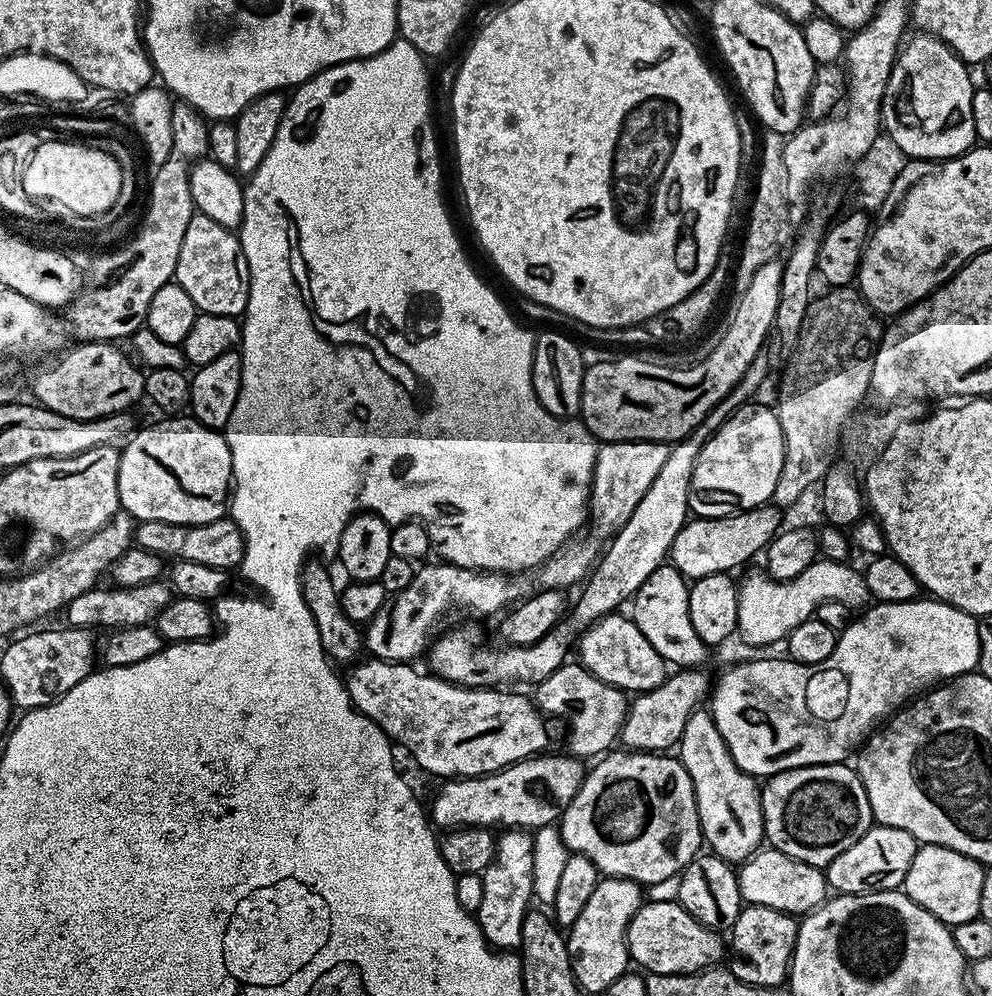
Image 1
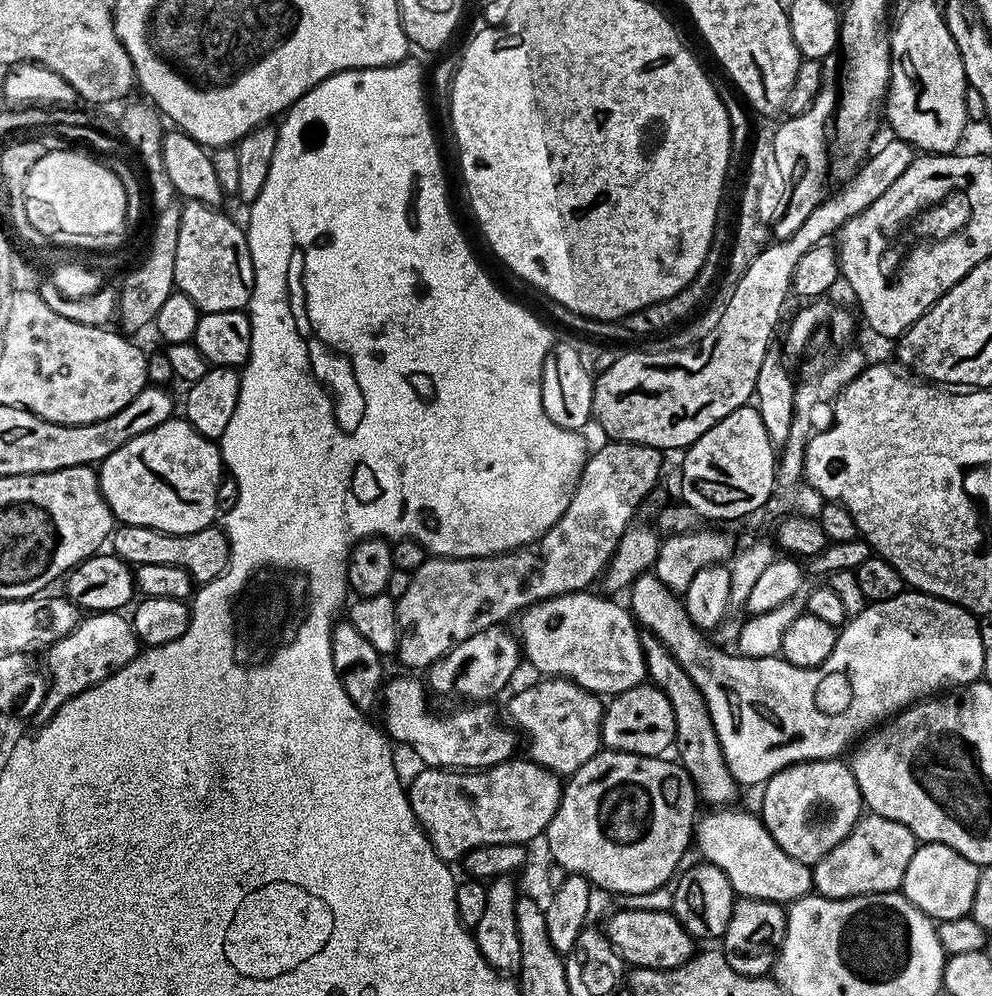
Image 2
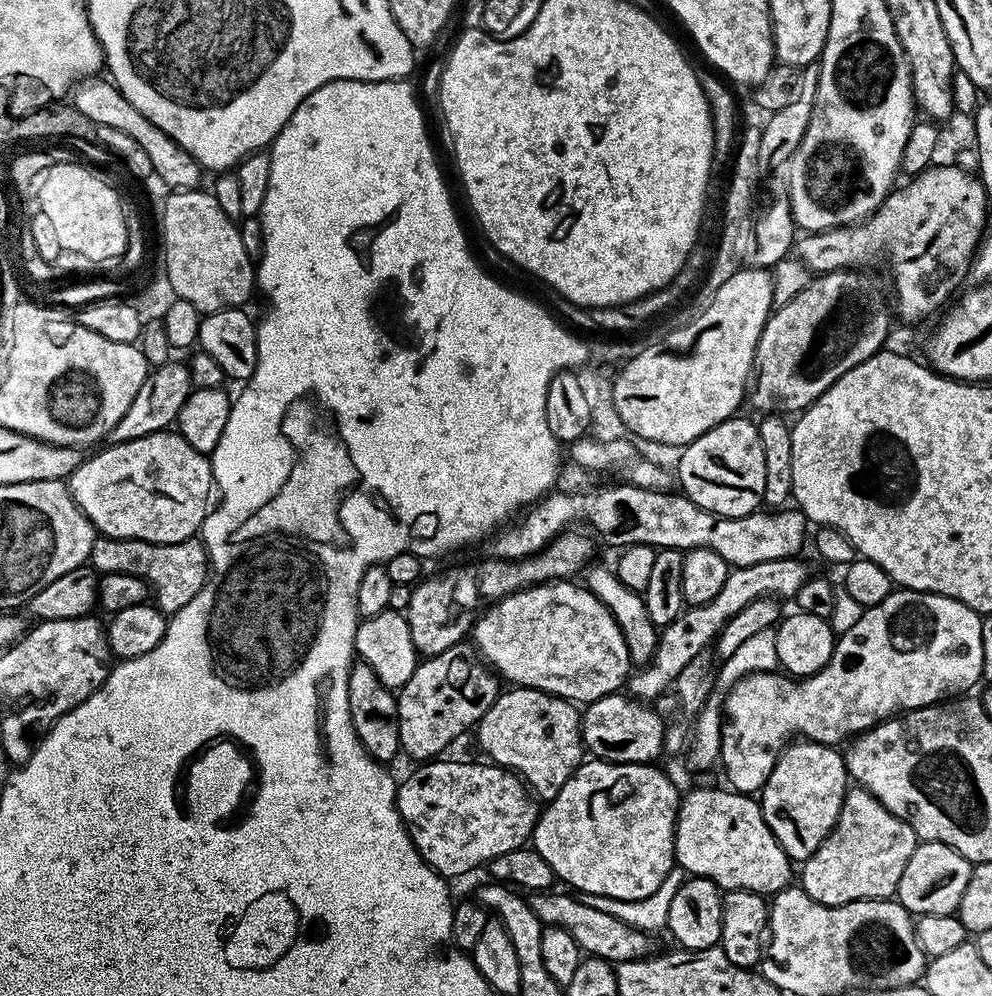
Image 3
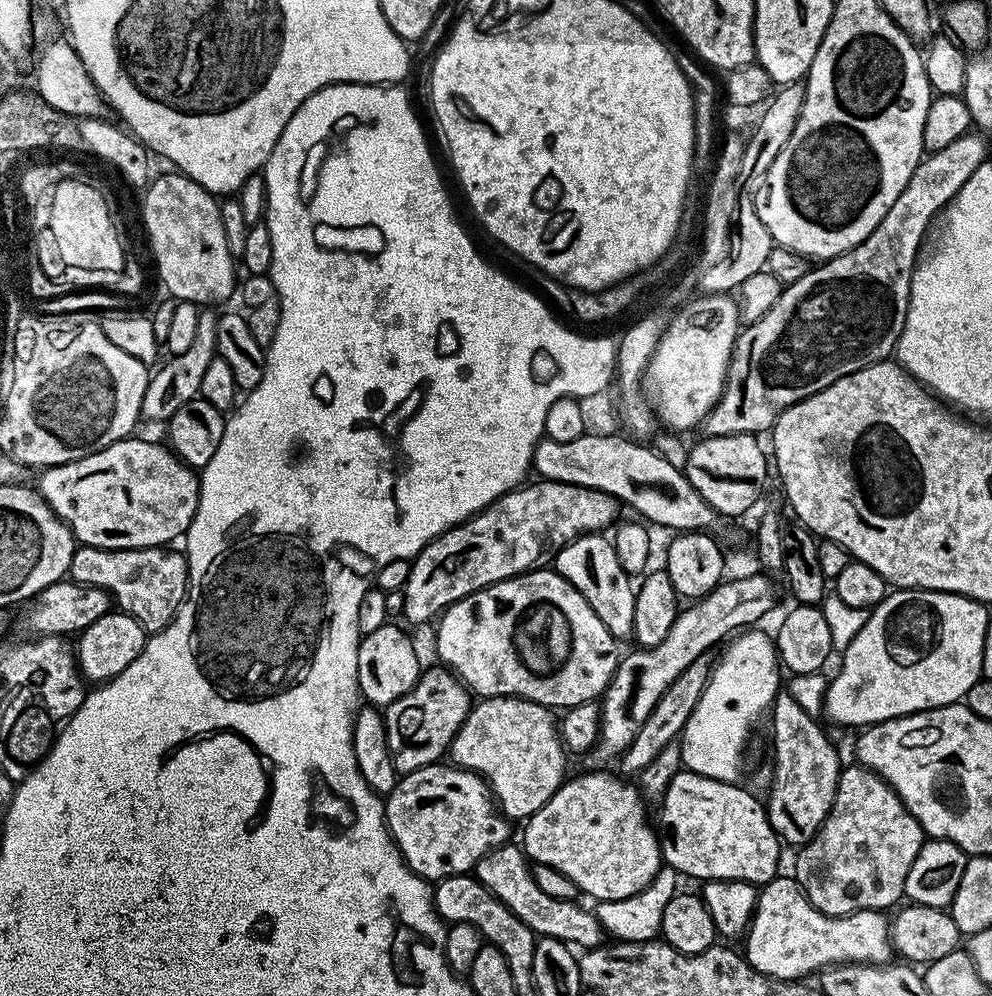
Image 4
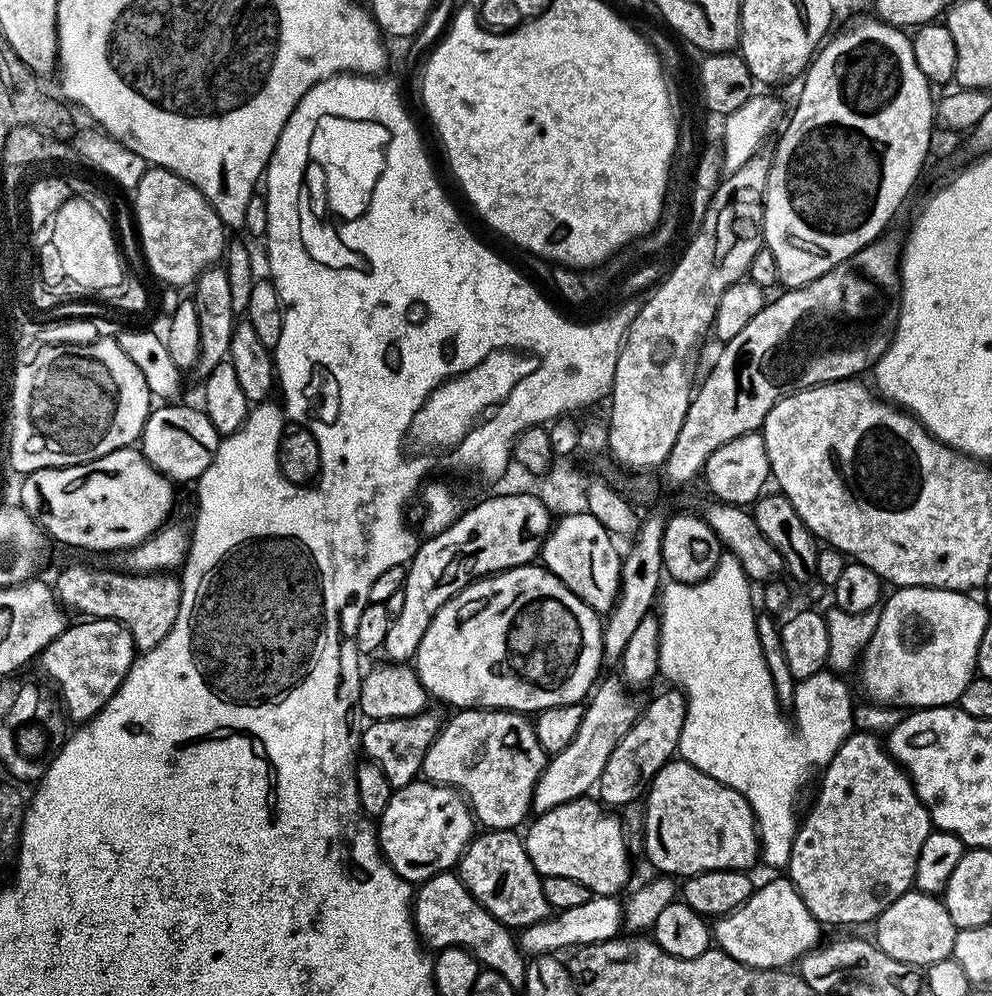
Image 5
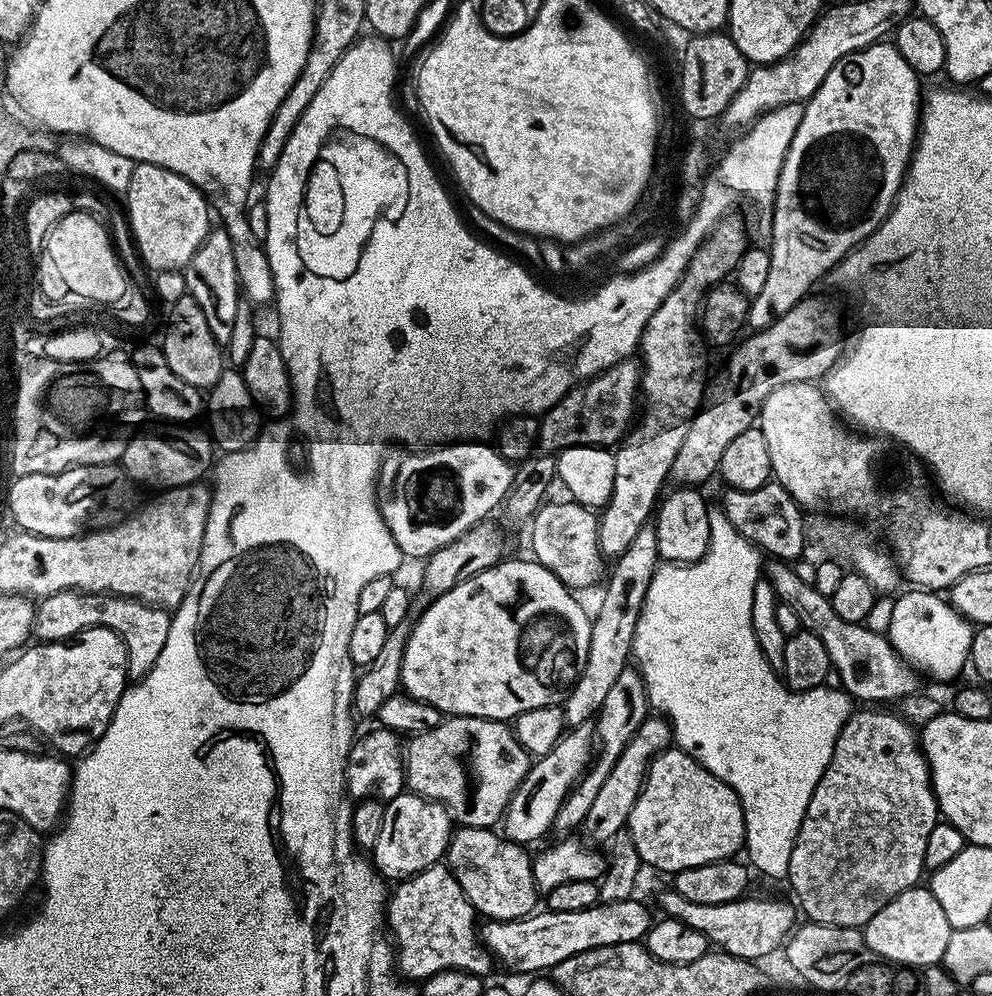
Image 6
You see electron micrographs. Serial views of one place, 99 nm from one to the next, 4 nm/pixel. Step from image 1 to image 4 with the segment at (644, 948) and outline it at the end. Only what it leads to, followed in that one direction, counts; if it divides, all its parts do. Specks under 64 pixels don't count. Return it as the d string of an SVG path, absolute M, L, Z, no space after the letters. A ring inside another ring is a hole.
M512 842L504 844L504 856L500 856L500 900L510 906L537 937L556 937L582 950L597 948L605 941L605 931L595 913L582 908L576 900L559 900L545 894L538 882L534 882L528 857Z

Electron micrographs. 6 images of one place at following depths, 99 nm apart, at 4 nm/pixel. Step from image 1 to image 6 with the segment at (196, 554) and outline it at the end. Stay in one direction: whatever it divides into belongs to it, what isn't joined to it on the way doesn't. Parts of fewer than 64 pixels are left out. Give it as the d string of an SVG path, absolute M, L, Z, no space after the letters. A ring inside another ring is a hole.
M62 590L58 594L43 597L36 604L36 617L32 623L32 636L40 642L66 640L86 628L109 628L122 638L128 655L128 675L133 681L143 678L158 662L162 646L170 635L172 616L169 609L143 604L129 596L109 596L98 592Z

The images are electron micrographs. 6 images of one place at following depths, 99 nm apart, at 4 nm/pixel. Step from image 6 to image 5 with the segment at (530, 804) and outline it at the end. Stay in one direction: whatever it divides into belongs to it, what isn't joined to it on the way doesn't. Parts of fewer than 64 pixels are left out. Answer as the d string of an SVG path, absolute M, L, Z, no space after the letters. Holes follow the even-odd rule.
M604 678L597 683L584 704L578 734L574 734L566 750L555 753L545 763L542 774L534 786L533 813L549 812L571 800L587 797L597 787L610 754L614 753L614 748L618 746L626 732L634 726L638 715L638 704L624 693L625 685L619 679L616 680Z

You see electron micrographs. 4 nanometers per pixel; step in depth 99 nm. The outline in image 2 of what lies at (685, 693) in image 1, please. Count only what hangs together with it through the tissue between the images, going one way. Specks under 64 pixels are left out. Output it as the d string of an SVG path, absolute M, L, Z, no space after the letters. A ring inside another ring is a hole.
M641 682L635 684L630 690L619 692L607 701L604 710L604 721L600 727L600 739L605 749L613 752L625 752L626 754L638 754L639 756L663 757L664 752L670 749L676 742L675 712L672 709L670 698L664 693L662 687Z

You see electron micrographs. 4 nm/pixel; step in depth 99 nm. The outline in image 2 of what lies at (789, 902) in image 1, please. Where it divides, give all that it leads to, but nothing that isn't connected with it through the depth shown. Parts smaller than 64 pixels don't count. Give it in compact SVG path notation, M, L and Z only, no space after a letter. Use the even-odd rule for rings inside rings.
M728 806L723 810L714 810L718 812L712 812L705 820L703 817L699 821L694 840L697 845L700 843L700 852L704 855L701 857L707 863L720 867L737 897L791 902L809 895L813 891L809 865L780 849L759 815L735 812L732 808Z

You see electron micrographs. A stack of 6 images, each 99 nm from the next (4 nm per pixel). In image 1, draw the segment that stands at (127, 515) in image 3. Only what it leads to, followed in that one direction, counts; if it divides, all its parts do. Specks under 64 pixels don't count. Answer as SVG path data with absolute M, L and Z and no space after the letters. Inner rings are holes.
M187 419L160 420L149 428L141 427L123 445L118 462L118 498L121 509L133 520L205 524L225 519L232 484L230 446L223 431Z

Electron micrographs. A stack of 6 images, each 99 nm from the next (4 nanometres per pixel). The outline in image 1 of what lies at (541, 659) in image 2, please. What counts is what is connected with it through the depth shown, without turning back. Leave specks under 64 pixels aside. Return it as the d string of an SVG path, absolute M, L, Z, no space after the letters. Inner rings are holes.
M624 614L604 616L597 624L591 624L579 637L579 663L583 664L587 672L625 694L654 690L670 675L666 662L660 657L658 650L654 650L654 646L646 642L646 634L642 634L634 620L627 615L620 615Z

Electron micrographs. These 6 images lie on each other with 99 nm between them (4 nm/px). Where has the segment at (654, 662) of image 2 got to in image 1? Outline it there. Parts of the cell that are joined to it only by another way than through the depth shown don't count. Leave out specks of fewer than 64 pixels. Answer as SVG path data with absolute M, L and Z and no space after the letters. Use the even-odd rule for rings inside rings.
M704 708L692 712L686 722L682 738L678 745L678 759L695 787L696 809L699 814L699 824L703 841L708 845L713 855L721 857L731 864L740 864L759 851L764 835L764 811L761 809L761 787L755 777L746 775L734 762L725 740L718 733L711 713Z

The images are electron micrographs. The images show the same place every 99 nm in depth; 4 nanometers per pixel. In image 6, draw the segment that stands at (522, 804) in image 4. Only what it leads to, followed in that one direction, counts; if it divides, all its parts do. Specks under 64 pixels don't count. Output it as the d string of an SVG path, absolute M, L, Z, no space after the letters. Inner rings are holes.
M448 716L441 719L438 726L415 733L409 740L412 741L409 744L407 741L404 752L404 778L407 787L419 796L440 803L452 820L465 828L495 829L501 823L510 798L534 763L522 742L518 742L513 725L503 720Z

